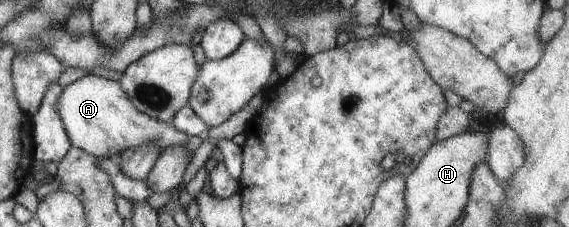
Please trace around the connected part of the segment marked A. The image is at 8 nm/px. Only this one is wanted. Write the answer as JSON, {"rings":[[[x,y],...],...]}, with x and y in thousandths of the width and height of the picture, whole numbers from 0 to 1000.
{"rings":[[[163,322],[111,388],[100,489],[111,529],[125,639],[148,656],[172,700],[202,700],[204,678],[255,634],[274,634],[281,661],[279,687],[293,652],[323,643],[337,700],[355,630],[353,608],[311,573],[304,542],[295,546],[246,493],[230,454],[207,357],[179,344]]]}

